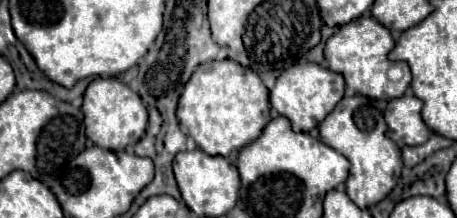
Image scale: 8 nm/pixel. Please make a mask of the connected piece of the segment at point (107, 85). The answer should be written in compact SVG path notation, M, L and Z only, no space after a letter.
M94 79L84 93L82 111L88 139L92 139L94 145L108 151L122 151L128 145L140 141L148 123L148 111L140 95L118 79Z

